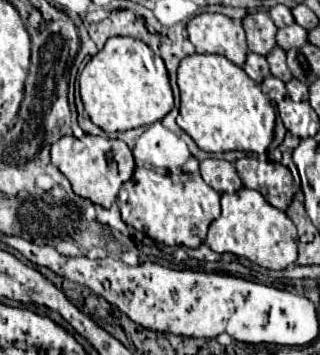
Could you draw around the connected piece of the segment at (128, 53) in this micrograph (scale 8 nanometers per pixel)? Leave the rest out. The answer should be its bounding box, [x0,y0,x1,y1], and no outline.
[79,38,173,132]

